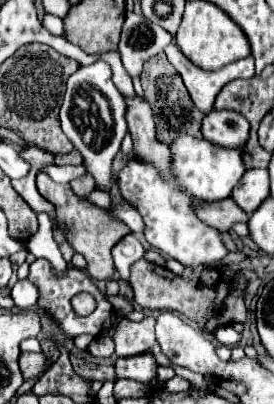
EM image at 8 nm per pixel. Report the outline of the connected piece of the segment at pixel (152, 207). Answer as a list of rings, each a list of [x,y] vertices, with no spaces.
[[[184,134],[182,138],[174,138],[170,142],[172,154],[172,180],[162,180],[154,176],[154,166],[150,162],[142,162],[138,158],[130,158],[126,166],[118,172],[116,182],[120,188],[120,196],[130,202],[144,220],[144,238],[152,248],[162,250],[166,256],[178,260],[182,266],[196,268],[200,264],[208,266],[202,270],[202,282],[212,284],[218,280],[214,272],[214,264],[218,264],[226,254],[226,246],[216,228],[204,224],[194,212],[194,200],[200,202],[216,202],[230,198],[232,188],[240,182],[246,168],[242,162],[240,150],[226,150],[214,146],[204,138],[194,138]]]

